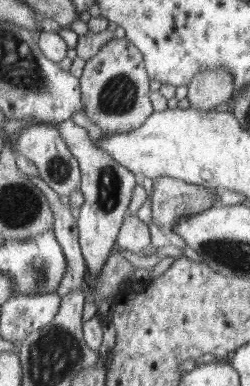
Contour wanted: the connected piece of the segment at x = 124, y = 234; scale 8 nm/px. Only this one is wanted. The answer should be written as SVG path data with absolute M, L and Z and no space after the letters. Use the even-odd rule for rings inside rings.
M135 214L125 216L122 226L119 228L116 243L121 249L145 257L143 250L151 244L150 231L147 224L142 222Z

